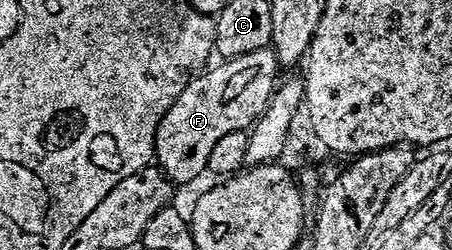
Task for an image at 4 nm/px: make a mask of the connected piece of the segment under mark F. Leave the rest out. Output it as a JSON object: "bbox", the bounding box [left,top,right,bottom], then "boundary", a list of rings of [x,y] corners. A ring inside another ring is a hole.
{"bbox":[152,49,279,184],"boundary":[[[272,49],[247,52],[218,63],[218,66],[210,65],[190,77],[183,92],[175,96],[171,108],[163,112],[163,118],[157,124],[152,157],[165,177],[174,184],[193,182],[201,173],[204,175],[216,141],[227,136],[227,132],[248,131],[265,111],[275,89],[279,67]]]}

